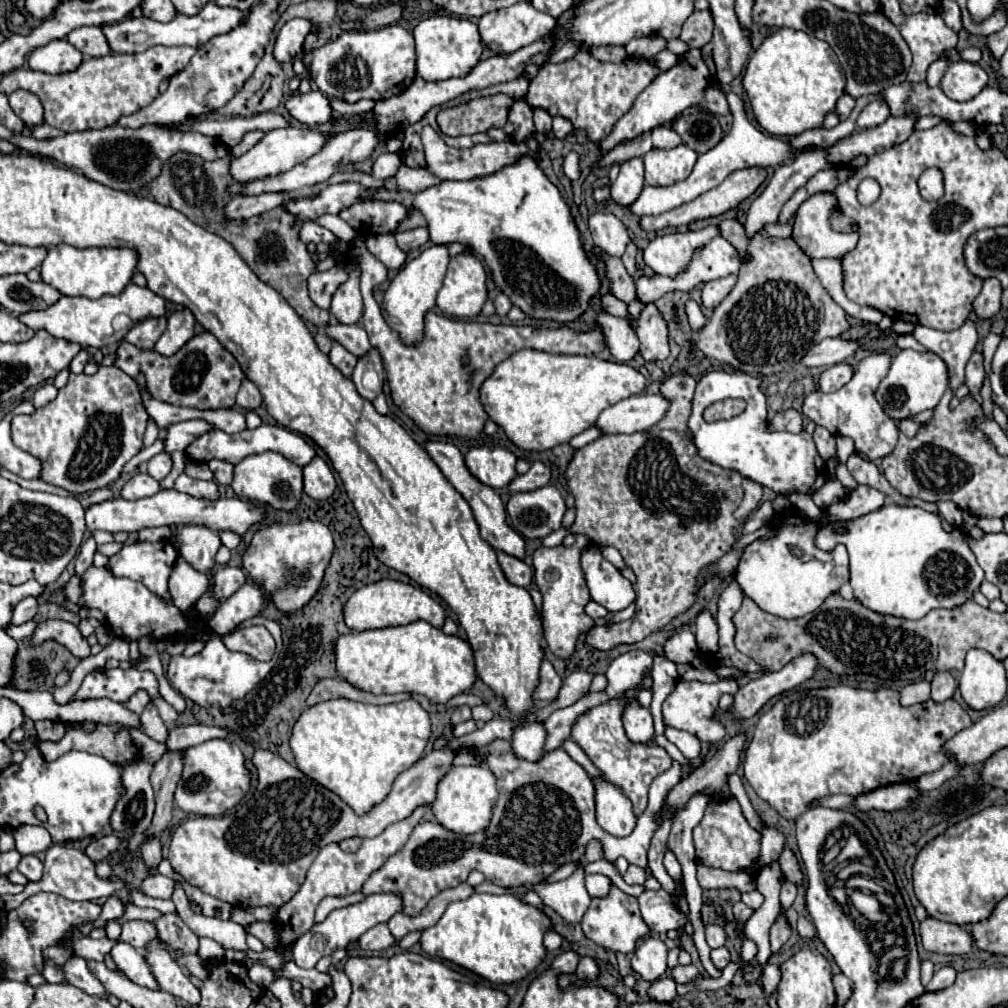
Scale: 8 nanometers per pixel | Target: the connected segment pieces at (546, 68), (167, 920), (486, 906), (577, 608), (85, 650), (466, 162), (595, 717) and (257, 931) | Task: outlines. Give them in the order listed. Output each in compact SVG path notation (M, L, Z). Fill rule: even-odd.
M580 48L574 58L560 62L560 64L542 64L540 72L536 74L536 78L530 80L530 88L526 94L526 102L532 108L544 108L550 116L564 116L568 118L576 130L586 130L588 138L592 142L600 142L604 140L614 124L632 108L634 100L638 98L638 94L652 82L652 76L658 76L660 70L650 64L648 60L642 58L630 58L622 64L612 64L612 62L598 62L586 48Z
M164 914L154 922L162 940L172 944L178 950L196 954L198 952L198 936L180 920L178 914Z
M472 894L466 900L450 902L444 916L432 926L422 932L420 944L422 950L432 956L432 958L442 958L448 962L454 962L482 978L486 978L492 984L512 984L520 982L526 978L530 972L536 970L536 966L546 958L546 948L542 944L544 934L552 930L552 918L544 914L540 908L526 904L524 900L504 894L504 896L494 896L494 894Z
M576 536L576 542L570 548L556 546L556 548L538 548L534 552L534 578L536 578L538 590L542 592L542 600L544 600L542 602L544 640L546 640L546 646L552 650L552 654L558 656L558 658L564 658L564 660L574 654L574 648L576 648L576 642L578 642L580 634L594 628L594 620L584 612L584 606L590 602L590 592L588 592L584 572L582 572L582 566L580 566L580 554L588 544L590 542L588 542L586 536Z
M66 620L40 622L34 636L32 636L32 646L42 644L44 640L62 642L78 658L90 656L90 646L88 646L86 638L80 634L78 626L74 626L72 622L66 622Z
M432 128L422 130L422 144L424 144L424 156L426 156L426 170L438 176L440 180L472 180L476 176L488 176L496 170L500 170L506 164L516 162L520 156L536 156L524 142L500 142L500 144L476 144L468 150L458 150L448 146L440 134L436 134Z
M610 700L608 704L592 708L592 712L586 712L584 716L580 716L580 720L576 720L576 724L572 728L572 738L588 754L588 758L602 772L602 776L608 782L612 782L614 786L618 786L624 796L630 798L634 814L640 816L646 810L650 782L658 774L670 770L672 758L660 746L636 744L636 742L628 740L628 736L624 734L622 720L620 720L620 712L624 712L624 704L626 702L622 702L622 700Z
M254 922L246 928L248 934L254 934L266 948L276 948L276 932L272 932L272 924L268 922Z

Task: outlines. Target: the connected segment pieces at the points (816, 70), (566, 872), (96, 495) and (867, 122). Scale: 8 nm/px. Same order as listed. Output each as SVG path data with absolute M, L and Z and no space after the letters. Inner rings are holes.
M778 28L750 54L742 86L752 104L758 124L774 136L796 136L810 128L820 128L836 100L844 94L844 74L832 48L806 32Z
M570 862L570 864L564 864L564 866L560 866L554 874L550 874L544 882L558 882L558 880L564 880L564 878L568 878L572 872L576 870L576 862Z
M100 488L100 490L94 490L90 496L82 498L82 500L80 500L80 504L84 506L84 510L88 510L92 504L104 502L104 500L108 500L108 498L112 498L112 492L110 492L108 488Z
M876 100L860 112L860 116L856 120L856 126L858 128L874 128L874 126L880 126L888 116L890 116L888 106L882 100Z

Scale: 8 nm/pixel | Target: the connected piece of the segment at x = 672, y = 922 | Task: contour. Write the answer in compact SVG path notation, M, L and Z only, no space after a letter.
M662 888L658 892L644 890L638 896L638 902L640 902L642 920L652 932L664 934L668 930L676 930L678 926L684 926L684 916L676 906L672 906L670 896Z

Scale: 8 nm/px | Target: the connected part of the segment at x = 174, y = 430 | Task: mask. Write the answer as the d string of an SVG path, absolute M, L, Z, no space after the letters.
M186 420L186 422L176 422L166 426L166 436L164 436L164 452L174 452L184 448L196 440L196 436L202 436L204 432L210 432L212 426L204 424L204 420Z

